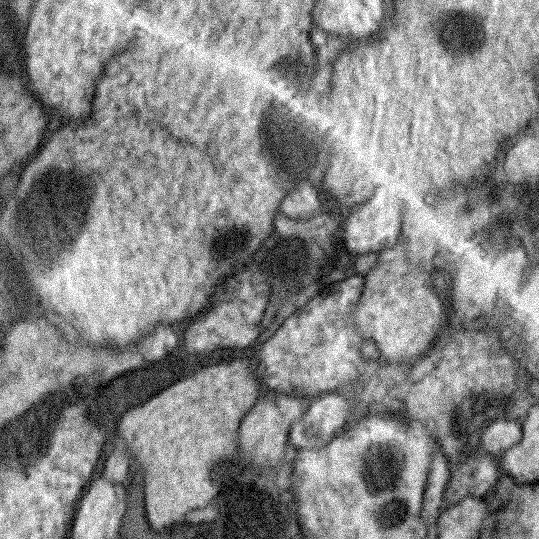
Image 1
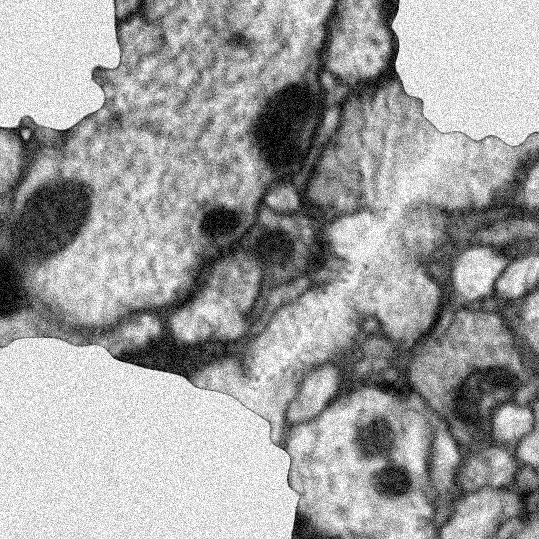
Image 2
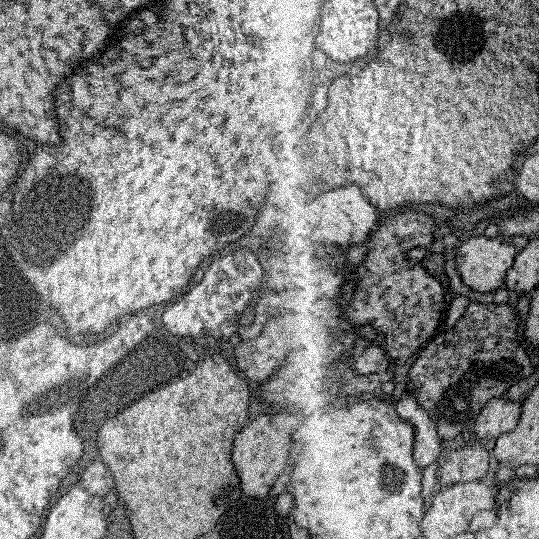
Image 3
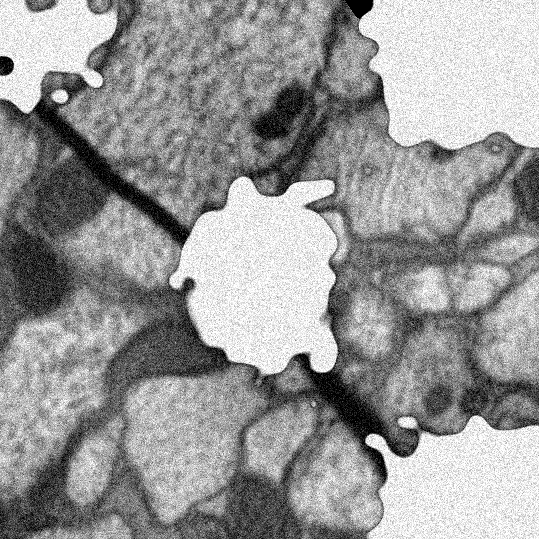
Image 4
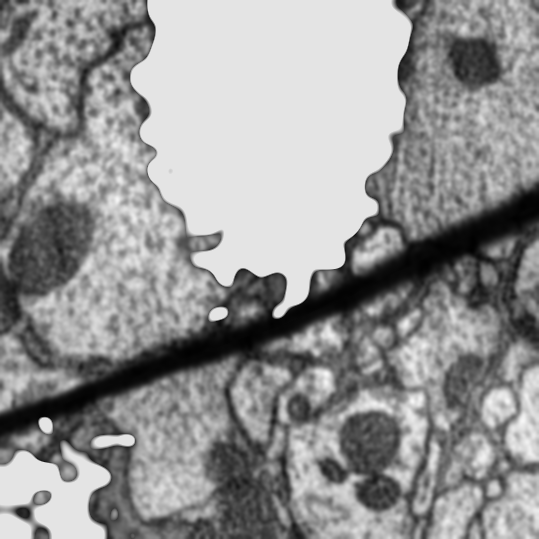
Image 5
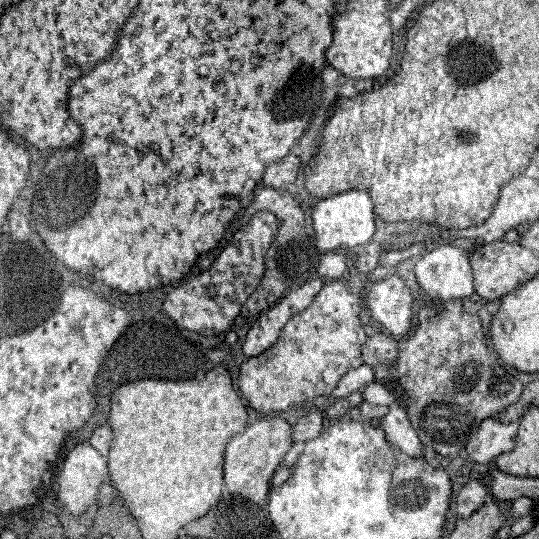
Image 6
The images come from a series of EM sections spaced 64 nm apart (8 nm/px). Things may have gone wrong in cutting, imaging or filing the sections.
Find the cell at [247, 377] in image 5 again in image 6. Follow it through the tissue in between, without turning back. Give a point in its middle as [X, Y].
[251, 459]

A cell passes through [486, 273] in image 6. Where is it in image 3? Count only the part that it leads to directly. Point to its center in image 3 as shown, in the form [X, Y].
[532, 266]

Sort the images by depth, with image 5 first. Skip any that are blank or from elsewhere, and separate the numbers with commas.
5, 1, 2, 3, 4, 6

